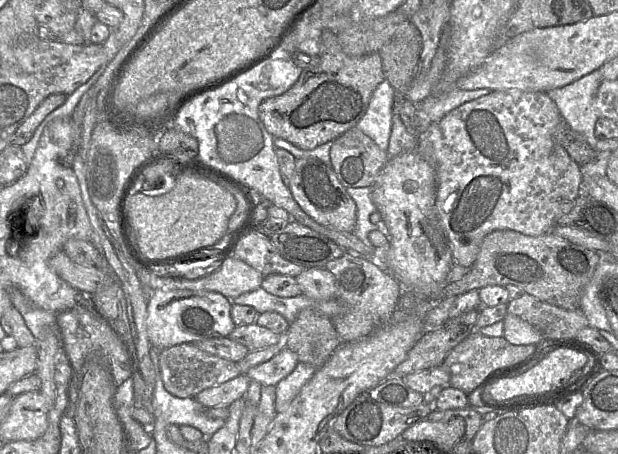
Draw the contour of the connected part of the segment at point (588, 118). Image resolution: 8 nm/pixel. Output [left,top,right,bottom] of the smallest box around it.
[547,68,601,149]

